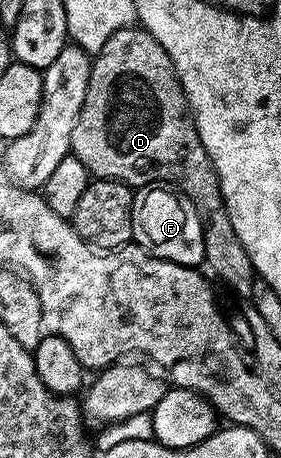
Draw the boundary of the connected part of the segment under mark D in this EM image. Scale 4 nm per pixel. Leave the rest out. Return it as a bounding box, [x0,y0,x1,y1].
[70,25,256,297]

